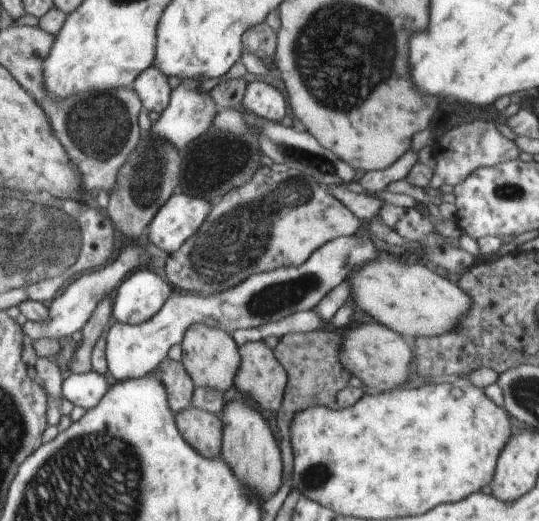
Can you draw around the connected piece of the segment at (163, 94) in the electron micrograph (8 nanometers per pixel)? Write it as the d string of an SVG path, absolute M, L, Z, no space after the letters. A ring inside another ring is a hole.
M150 65L135 78L132 87L149 112L158 112L161 115L168 106L171 89L168 85L168 77L161 73L160 69Z

